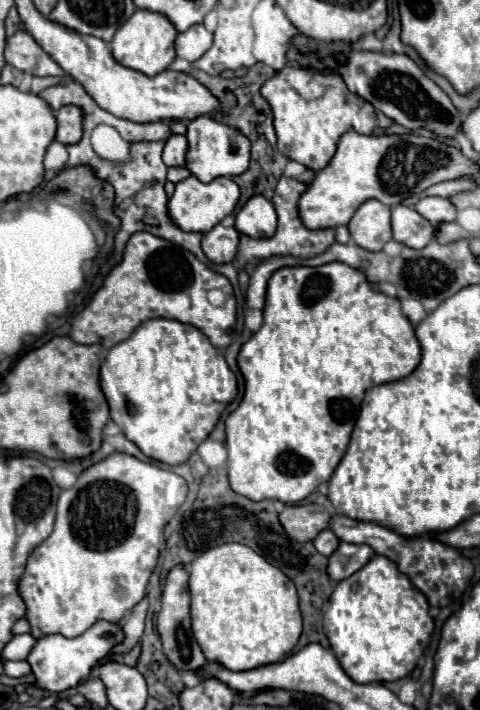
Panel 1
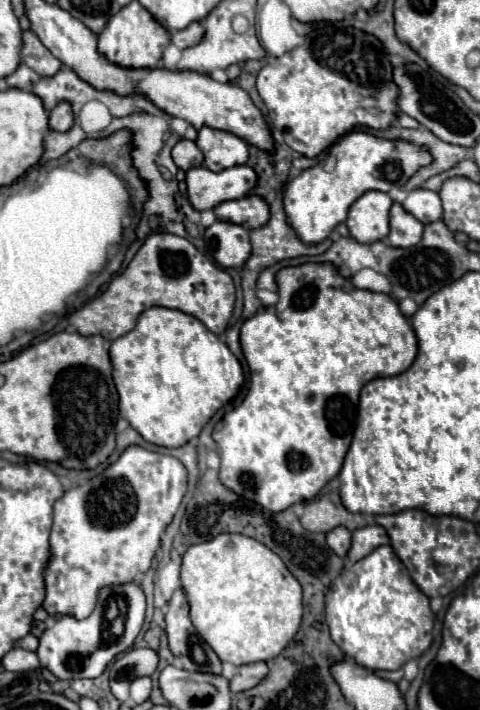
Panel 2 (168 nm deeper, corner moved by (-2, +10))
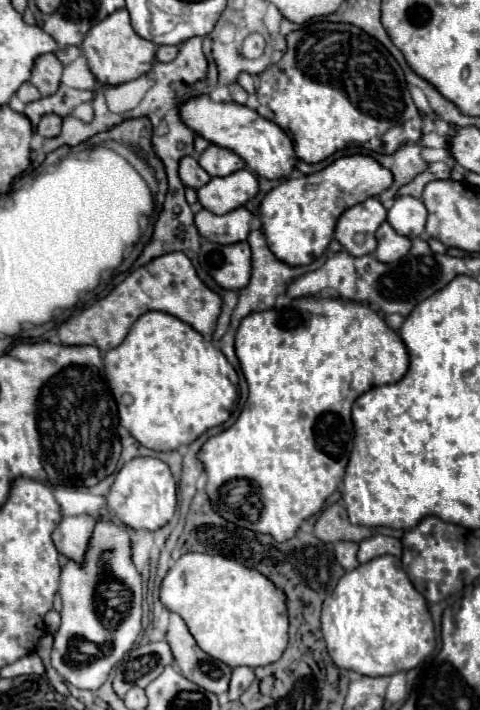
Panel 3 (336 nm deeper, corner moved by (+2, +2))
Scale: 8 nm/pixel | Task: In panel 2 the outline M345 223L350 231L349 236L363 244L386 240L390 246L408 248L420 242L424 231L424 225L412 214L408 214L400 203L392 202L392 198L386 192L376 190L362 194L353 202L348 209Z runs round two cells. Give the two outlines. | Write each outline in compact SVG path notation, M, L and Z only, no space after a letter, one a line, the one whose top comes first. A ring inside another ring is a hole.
M371 190L348 209L345 221L351 238L363 244L385 241L389 234L389 212L395 202L386 193Z
M394 203L389 212L389 234L386 239L390 246L408 248L420 242L424 225L408 214L400 203Z

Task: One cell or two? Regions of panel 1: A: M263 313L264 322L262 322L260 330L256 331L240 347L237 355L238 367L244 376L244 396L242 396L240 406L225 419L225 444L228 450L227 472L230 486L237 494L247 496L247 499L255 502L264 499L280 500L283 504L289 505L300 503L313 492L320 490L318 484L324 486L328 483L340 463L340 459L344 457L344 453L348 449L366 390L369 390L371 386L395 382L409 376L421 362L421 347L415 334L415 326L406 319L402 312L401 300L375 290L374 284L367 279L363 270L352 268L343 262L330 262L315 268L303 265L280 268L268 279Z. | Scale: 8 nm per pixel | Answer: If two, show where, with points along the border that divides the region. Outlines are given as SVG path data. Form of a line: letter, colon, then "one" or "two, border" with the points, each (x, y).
A: one

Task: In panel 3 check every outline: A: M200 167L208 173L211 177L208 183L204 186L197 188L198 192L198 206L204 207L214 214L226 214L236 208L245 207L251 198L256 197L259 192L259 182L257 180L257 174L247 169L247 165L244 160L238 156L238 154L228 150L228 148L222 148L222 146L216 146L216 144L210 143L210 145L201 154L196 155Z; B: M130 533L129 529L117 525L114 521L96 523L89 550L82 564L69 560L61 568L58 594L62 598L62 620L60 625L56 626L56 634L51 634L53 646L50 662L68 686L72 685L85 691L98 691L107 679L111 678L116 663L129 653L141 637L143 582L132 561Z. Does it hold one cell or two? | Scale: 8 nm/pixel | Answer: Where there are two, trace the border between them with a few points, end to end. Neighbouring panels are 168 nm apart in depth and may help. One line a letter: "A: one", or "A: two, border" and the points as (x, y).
A: two, border (245, 168), (237, 169), (228, 175), (211, 177)
B: one

